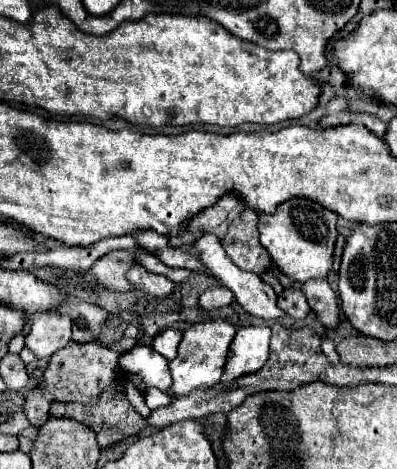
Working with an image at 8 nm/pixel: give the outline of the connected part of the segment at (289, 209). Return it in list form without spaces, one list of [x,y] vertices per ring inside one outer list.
[[[303,197],[289,199],[277,207],[273,215],[259,213],[259,241],[269,251],[273,263],[291,281],[305,283],[309,279],[323,279],[333,265],[333,247],[337,239],[337,215]]]

